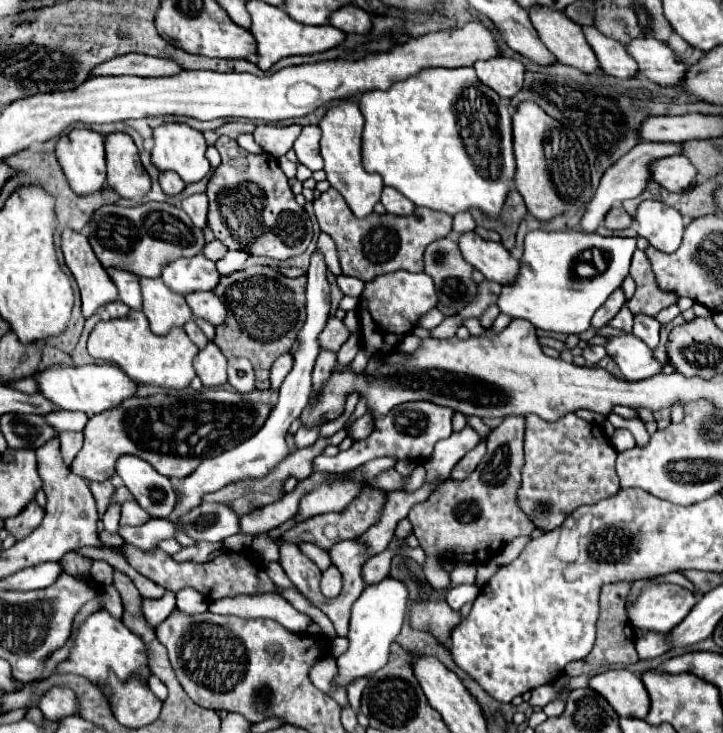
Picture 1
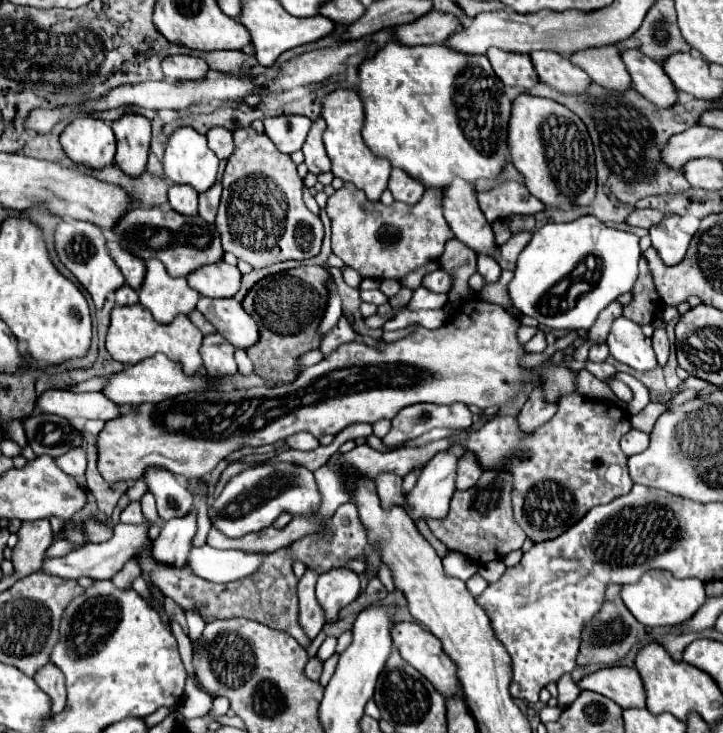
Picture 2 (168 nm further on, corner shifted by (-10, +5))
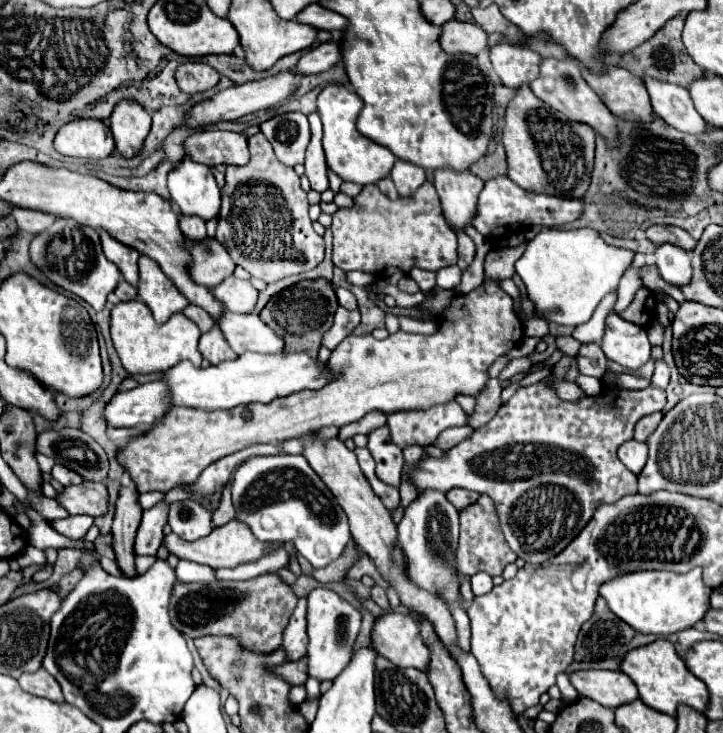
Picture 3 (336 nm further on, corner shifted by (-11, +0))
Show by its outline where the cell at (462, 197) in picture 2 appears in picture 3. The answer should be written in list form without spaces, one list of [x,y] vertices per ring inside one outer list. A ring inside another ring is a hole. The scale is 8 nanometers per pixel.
[[[438,170],[434,176],[434,186],[440,196],[446,222],[456,226],[456,230],[464,232],[464,228],[470,226],[472,218],[476,216],[478,194],[484,182],[472,172],[452,174],[450,170]]]

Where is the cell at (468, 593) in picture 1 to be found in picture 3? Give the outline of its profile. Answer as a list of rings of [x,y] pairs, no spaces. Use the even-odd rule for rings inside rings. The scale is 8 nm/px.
[[[478,572],[478,574],[474,574],[472,578],[470,578],[470,582],[472,582],[472,592],[474,592],[474,596],[482,596],[482,594],[486,594],[486,592],[490,592],[492,590],[492,578],[488,576],[488,574],[484,574],[484,572]]]

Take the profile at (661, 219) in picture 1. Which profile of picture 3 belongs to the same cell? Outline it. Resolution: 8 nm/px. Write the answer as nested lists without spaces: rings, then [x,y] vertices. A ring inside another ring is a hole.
[[[664,242],[656,246],[654,252],[654,264],[660,270],[660,276],[674,286],[682,286],[690,282],[692,266],[690,266],[690,254],[682,250],[680,246],[674,246],[670,242]]]

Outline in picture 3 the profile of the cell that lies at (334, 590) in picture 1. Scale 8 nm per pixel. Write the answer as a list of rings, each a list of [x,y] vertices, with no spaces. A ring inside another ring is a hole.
[[[314,588],[308,594],[308,672],[310,676],[318,680],[334,680],[350,662],[352,658],[352,646],[360,630],[360,612],[350,606],[344,598],[340,598],[334,590],[330,588]]]

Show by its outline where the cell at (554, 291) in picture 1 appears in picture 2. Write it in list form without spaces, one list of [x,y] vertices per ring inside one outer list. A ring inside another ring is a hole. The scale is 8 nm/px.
[[[579,217],[571,223],[547,223],[539,227],[527,247],[521,251],[515,267],[515,277],[509,283],[509,295],[513,305],[529,317],[535,317],[539,325],[549,329],[567,329],[579,331],[589,329],[597,315],[619,295],[633,289],[637,281],[637,263],[641,257],[639,237],[617,231],[601,223],[597,217]]]

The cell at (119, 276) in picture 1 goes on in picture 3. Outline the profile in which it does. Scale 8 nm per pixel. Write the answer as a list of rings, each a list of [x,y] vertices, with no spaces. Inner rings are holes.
[[[100,234],[100,238],[102,238],[102,248],[106,252],[106,258],[118,266],[118,270],[122,272],[122,276],[126,278],[128,284],[138,286],[138,258],[140,258],[140,254],[134,248],[116,242],[110,234]]]

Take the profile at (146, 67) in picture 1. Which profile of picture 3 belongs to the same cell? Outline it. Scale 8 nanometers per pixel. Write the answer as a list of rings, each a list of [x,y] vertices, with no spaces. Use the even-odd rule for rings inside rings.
[[[188,62],[188,64],[180,64],[176,68],[176,82],[180,86],[182,92],[188,94],[196,94],[196,92],[206,92],[210,88],[214,88],[220,80],[220,74],[204,64],[204,62]]]

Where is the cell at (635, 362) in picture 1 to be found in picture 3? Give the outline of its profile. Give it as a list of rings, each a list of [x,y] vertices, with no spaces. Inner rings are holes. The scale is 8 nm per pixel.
[[[618,314],[606,318],[606,334],[602,338],[602,350],[606,358],[622,364],[624,368],[638,370],[650,360],[650,342],[646,330],[632,322],[626,322]]]

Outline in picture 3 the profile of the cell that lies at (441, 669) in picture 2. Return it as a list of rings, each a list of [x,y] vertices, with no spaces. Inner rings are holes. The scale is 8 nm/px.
[[[388,612],[374,622],[372,646],[376,652],[400,668],[418,668],[422,672],[430,666],[430,648],[420,636],[418,620],[410,614]]]

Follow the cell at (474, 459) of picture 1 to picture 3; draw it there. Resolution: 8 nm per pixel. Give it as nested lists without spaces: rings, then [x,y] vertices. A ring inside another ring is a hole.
[[[454,488],[454,490],[448,490],[446,496],[448,496],[448,500],[450,500],[458,510],[462,510],[464,506],[476,502],[476,498],[478,498],[480,494],[478,494],[478,492],[472,492],[472,490],[466,490],[466,488]]]

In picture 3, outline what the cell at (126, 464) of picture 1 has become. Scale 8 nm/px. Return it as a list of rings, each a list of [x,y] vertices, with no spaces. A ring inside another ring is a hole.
[[[194,500],[172,502],[168,506],[168,526],[184,540],[204,538],[212,532],[212,514],[200,508]]]

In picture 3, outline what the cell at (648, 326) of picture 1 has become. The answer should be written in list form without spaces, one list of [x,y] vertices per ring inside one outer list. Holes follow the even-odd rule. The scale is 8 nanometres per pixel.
[[[654,360],[654,362],[656,362],[656,370],[654,370],[650,384],[656,386],[656,388],[666,388],[668,380],[670,380],[670,368],[664,360]]]

